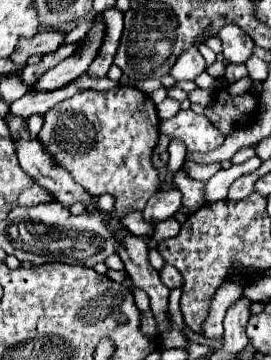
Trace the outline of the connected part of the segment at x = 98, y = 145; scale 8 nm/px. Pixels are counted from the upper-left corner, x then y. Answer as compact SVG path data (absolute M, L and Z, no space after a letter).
M117 85L109 91L81 91L73 95L71 99L55 105L51 111L45 113L45 125L39 133L41 143L55 155L55 163L63 163L79 181L79 185L85 187L91 195L103 195L111 193L117 197L115 201L115 213L121 217L129 213L131 209L141 211L147 203L147 199L159 191L159 173L151 163L151 153L159 137L159 117L155 111L155 103L151 97L137 87L123 87Z

